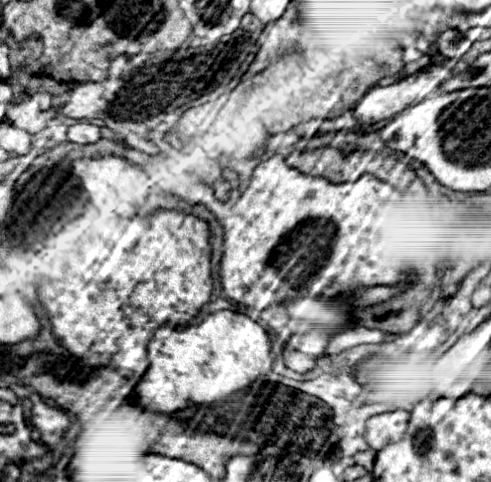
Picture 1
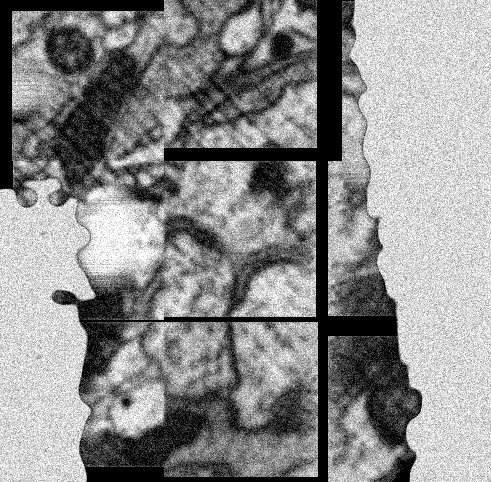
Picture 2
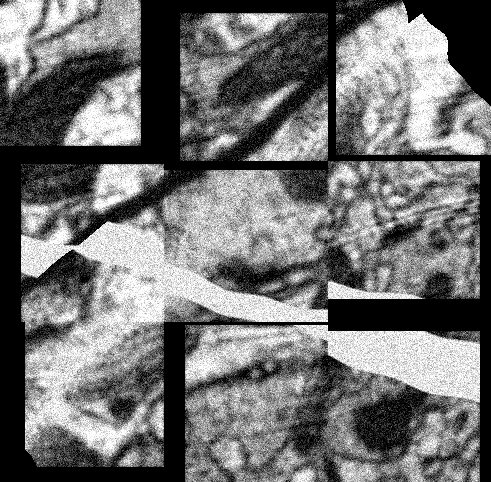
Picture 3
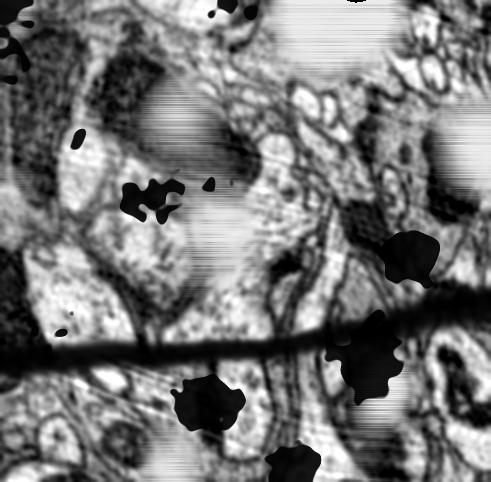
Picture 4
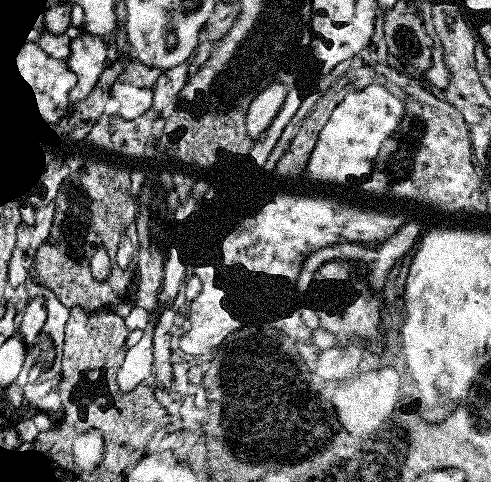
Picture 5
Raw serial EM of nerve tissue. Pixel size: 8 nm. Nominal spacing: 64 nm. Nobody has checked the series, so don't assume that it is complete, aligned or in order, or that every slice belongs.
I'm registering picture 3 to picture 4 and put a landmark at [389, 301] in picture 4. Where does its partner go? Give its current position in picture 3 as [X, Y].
[308, 412]

